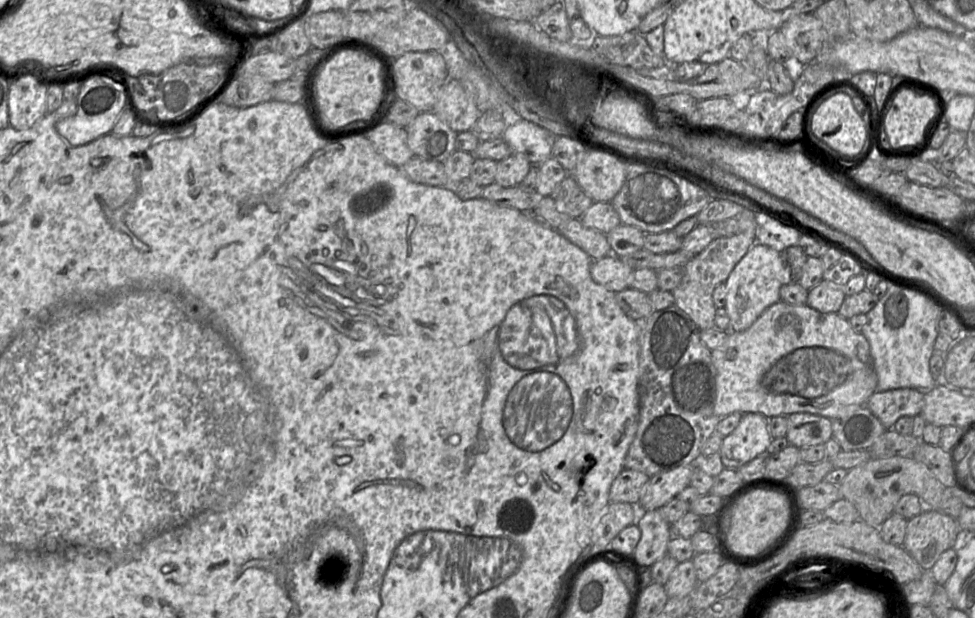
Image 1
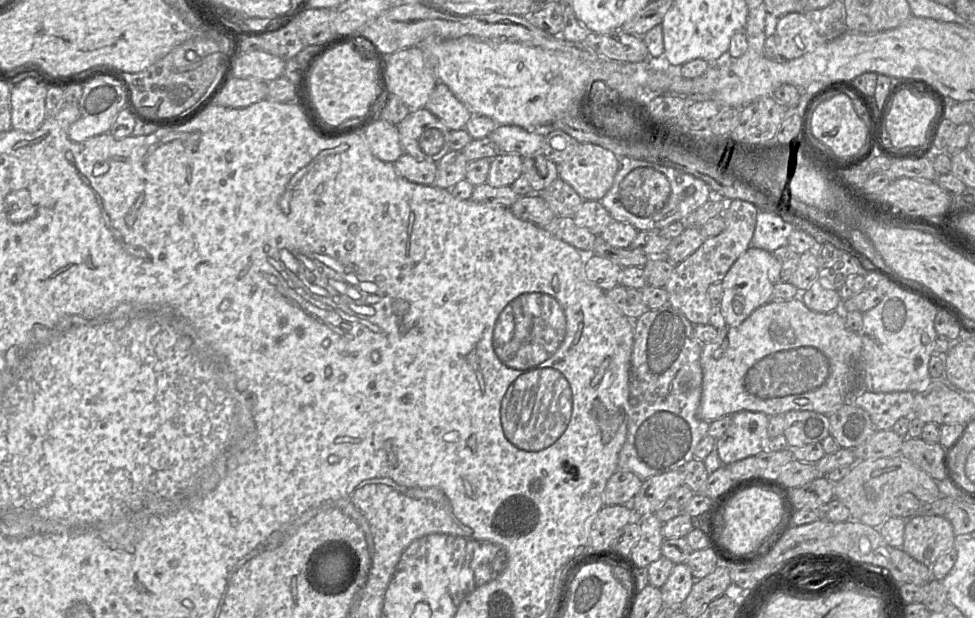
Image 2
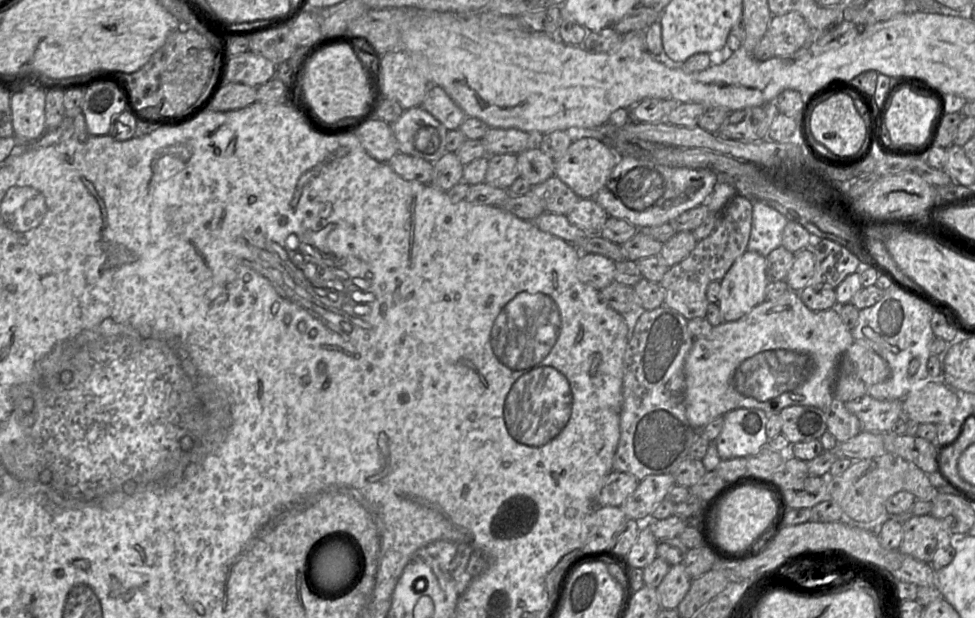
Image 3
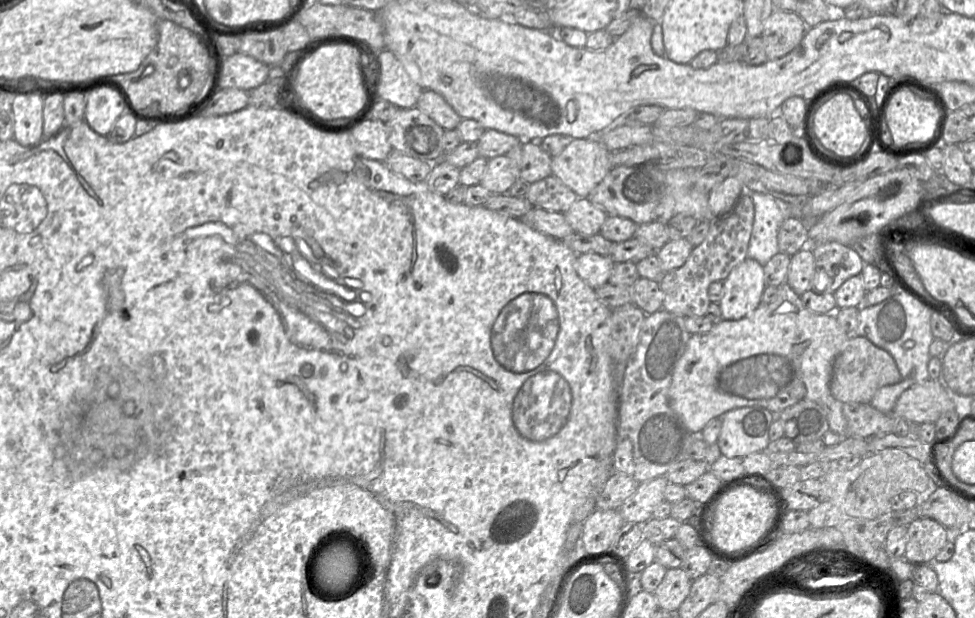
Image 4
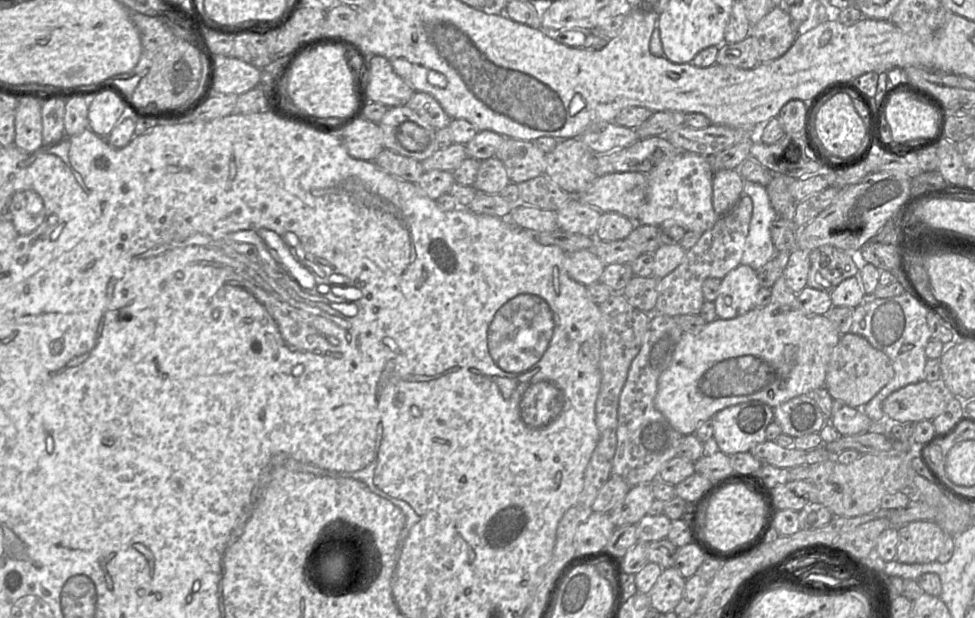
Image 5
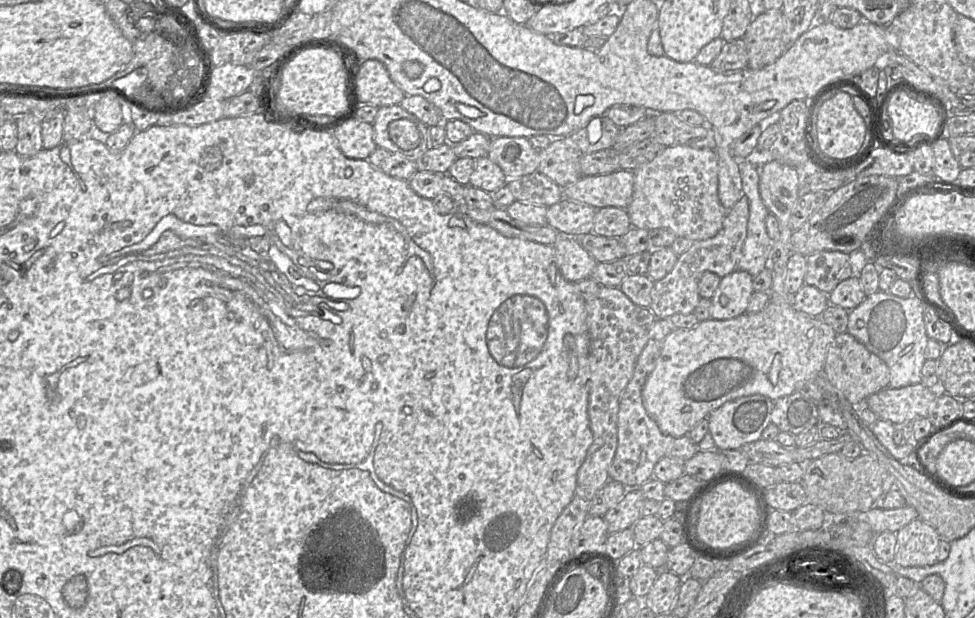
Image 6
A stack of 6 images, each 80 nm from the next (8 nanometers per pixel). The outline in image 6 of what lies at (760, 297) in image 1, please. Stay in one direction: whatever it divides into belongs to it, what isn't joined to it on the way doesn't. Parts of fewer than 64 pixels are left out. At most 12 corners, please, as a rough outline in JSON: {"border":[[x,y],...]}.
{"border":[[736,269],[711,298],[711,319],[747,312],[753,276]]}

